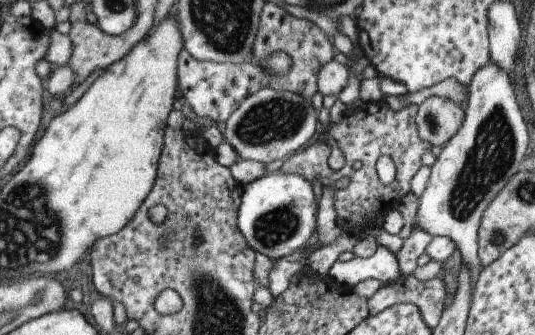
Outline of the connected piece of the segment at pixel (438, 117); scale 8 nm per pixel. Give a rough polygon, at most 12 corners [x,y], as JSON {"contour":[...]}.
{"contour":[[429,96],[417,106],[420,140],[436,151],[463,123],[463,109]]}

